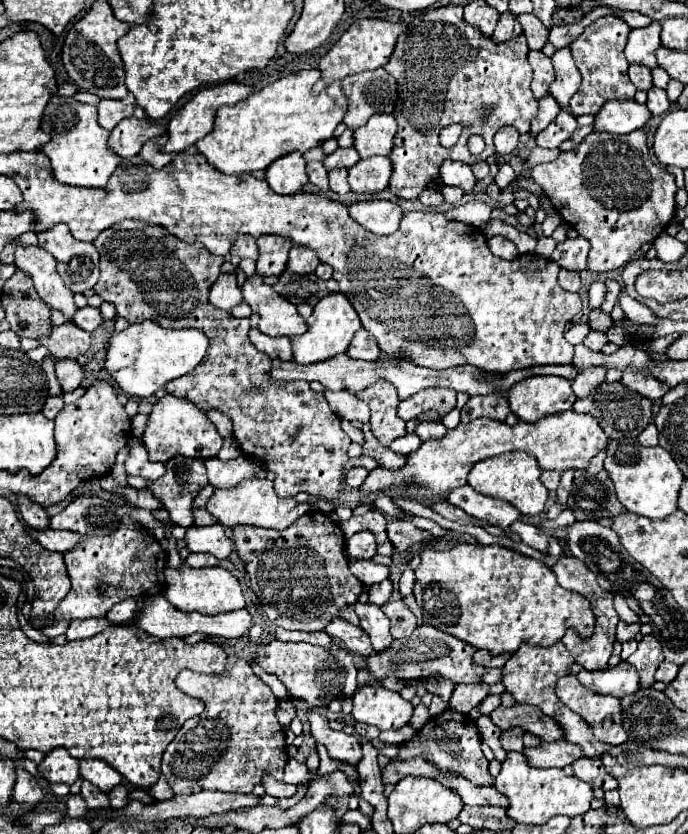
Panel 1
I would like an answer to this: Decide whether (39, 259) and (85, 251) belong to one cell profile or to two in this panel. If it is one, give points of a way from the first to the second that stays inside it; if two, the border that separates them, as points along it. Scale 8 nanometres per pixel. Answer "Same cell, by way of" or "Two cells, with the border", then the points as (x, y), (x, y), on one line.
Two cells, with the border (38, 245), (55, 258), (57, 261), (56, 271), (63, 279), (65, 286), (74, 293)

